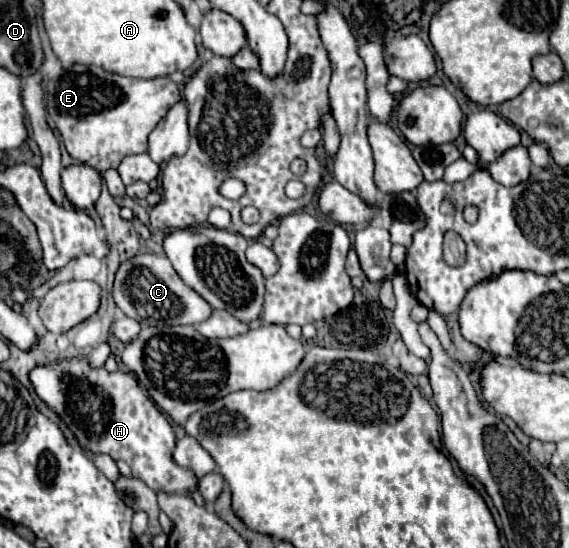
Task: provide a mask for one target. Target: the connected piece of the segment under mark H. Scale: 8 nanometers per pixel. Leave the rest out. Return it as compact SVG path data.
M75 355L33 367L29 371L29 381L37 397L61 417L89 455L103 453L115 461L127 461L133 475L155 493L191 497L191 493L197 491L199 477L173 461L177 437L169 417L153 403L147 389L139 385L131 371L107 371L105 365L93 367L87 355Z

